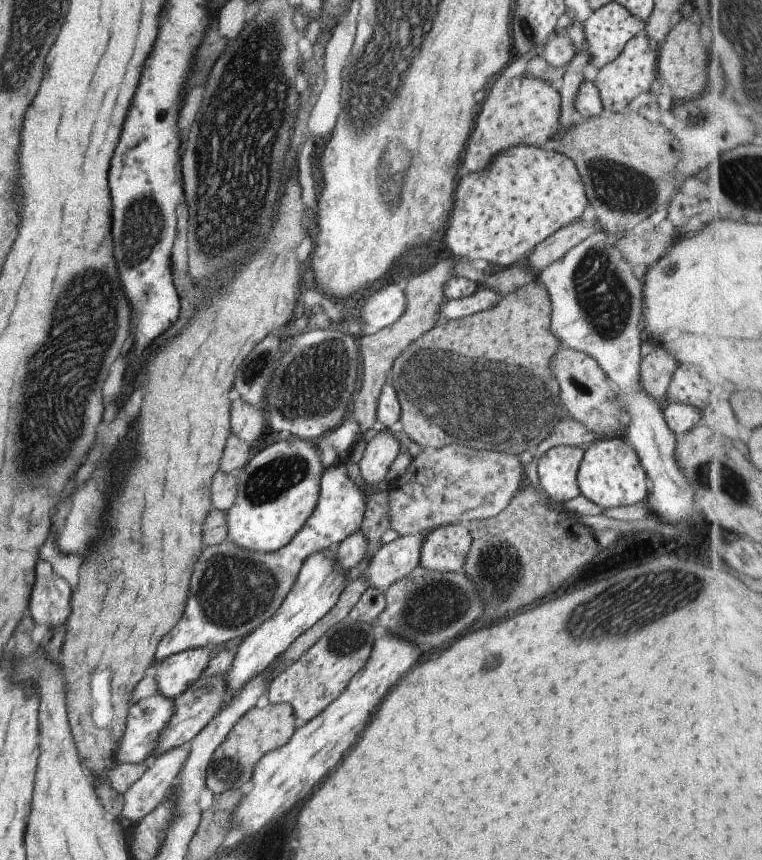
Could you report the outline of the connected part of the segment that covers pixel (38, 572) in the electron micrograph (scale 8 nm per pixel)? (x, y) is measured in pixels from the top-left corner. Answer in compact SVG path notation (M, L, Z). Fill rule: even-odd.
M43 560L35 566L29 612L33 622L43 624L45 628L55 628L69 616L69 588L63 580L53 578L49 564Z

